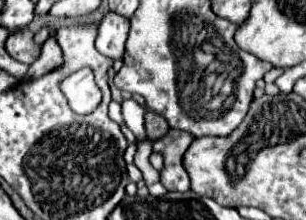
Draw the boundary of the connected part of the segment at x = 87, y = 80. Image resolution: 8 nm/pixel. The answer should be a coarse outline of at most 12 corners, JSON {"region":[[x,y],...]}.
{"region":[[92,69],[60,83],[72,111],[92,113],[102,99]]}

